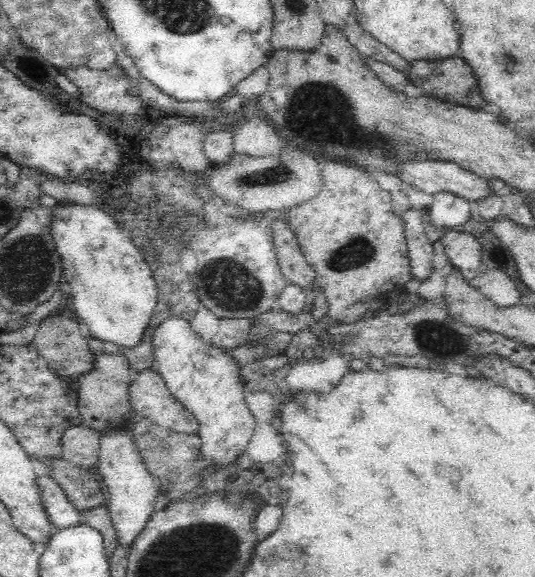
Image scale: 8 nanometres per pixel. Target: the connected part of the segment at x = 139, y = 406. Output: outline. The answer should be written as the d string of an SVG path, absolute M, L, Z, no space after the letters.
M150 368L134 373L132 376L130 388L130 401L133 414L136 419L152 421L167 430L184 432L189 436L197 436L200 429L200 422L197 417L189 412L174 396L171 394L165 379L157 370Z

